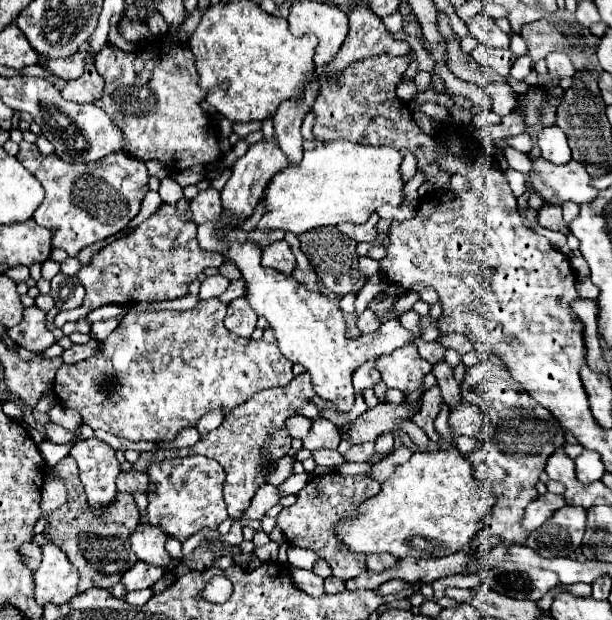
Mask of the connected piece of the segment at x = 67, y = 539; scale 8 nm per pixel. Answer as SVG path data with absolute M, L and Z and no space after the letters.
M67 456L55 466L55 472L63 478L69 492L69 500L65 506L61 506L51 514L49 524L43 530L45 538L63 548L63 552L67 554L71 564L79 570L83 580L91 580L95 584L95 580L101 578L103 588L115 586L123 578L123 574L131 570L137 562L129 538L139 524L139 510L131 494L119 494L119 502L111 508L111 514L107 514L107 522L99 522L99 518L95 518L95 514L87 510L87 496L83 494L77 462L71 456Z

